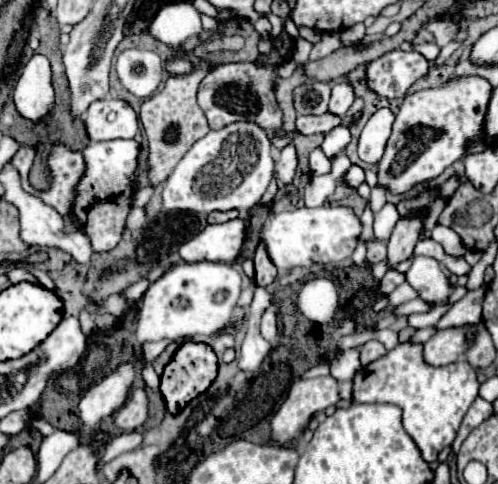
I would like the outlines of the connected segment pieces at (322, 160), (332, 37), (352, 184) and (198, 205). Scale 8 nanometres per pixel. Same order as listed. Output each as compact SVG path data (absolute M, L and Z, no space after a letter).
M321 147L314 149L309 156L312 175L324 175L331 170L331 161L324 155Z
M322 33L322 39L312 47L310 59L312 61L318 61L322 57L328 57L332 51L336 51L340 47L342 47L342 43L340 43L338 33Z
M352 165L352 167L344 173L342 183L344 183L346 187L350 187L350 189L356 189L360 183L364 183L364 171L362 171L358 165Z
M238 121L218 131L210 131L194 143L166 179L162 191L164 209L202 213L238 209L240 213L248 213L250 207L262 199L274 177L274 159L270 149L272 143L268 133L252 121Z

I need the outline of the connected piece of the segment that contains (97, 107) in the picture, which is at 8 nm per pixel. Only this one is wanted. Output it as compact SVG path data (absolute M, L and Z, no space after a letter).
M122 99L94 101L86 111L84 123L90 141L134 139L138 131L138 117Z

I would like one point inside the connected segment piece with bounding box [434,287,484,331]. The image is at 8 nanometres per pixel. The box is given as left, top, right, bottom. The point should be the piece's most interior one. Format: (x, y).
(468, 311)

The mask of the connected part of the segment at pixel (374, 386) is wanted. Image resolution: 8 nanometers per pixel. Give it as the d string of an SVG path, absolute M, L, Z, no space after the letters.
M406 341L356 373L352 403L398 405L404 411L404 429L418 445L422 459L426 463L434 463L438 459L438 453L444 447L452 445L460 421L476 397L476 371L470 367L468 361L450 363L444 367L430 367L422 359L422 345L412 345Z

